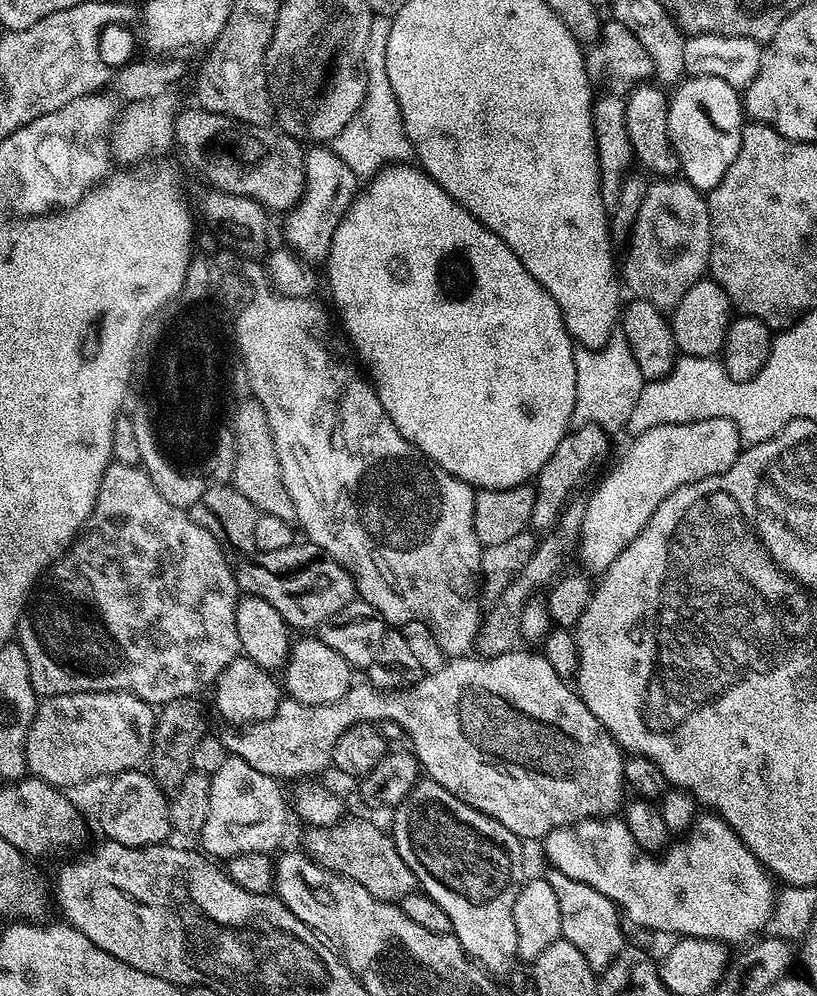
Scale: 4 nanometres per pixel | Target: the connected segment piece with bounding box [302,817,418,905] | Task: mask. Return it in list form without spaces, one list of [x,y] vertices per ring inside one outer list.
[[[349,818],[341,819],[330,827],[307,827],[302,845],[305,853],[319,866],[358,882],[358,886],[366,886],[366,890],[374,898],[384,900],[388,904],[399,905],[411,892],[417,891],[418,885],[413,871],[402,861],[402,856],[398,854],[397,846],[387,831],[382,832],[374,823],[364,818]]]

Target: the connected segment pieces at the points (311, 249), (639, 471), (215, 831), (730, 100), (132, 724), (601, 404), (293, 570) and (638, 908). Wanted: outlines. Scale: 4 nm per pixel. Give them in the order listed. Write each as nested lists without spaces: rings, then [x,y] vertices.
[[[312,146],[304,153],[306,182],[302,198],[283,217],[283,243],[309,261],[327,261],[334,230],[342,222],[358,195],[358,178],[331,146]]]
[[[728,418],[654,426],[645,434],[633,437],[629,443],[618,464],[609,470],[608,477],[584,504],[578,560],[592,574],[606,571],[610,562],[614,562],[614,558],[618,558],[618,554],[622,554],[622,550],[642,532],[654,511],[674,490],[724,473],[742,451],[740,431]]]
[[[231,754],[211,778],[210,810],[198,837],[199,847],[209,857],[221,856],[224,862],[238,854],[275,853],[288,828],[288,812],[290,816],[290,804],[286,792],[284,796],[280,789],[281,781],[262,774],[262,770],[254,770],[250,762],[242,762],[242,758]]]
[[[693,76],[671,93],[668,101],[668,121],[670,122],[670,138],[674,142],[674,150],[678,150],[680,172],[683,179],[702,193],[709,193],[722,182],[722,174],[730,170],[730,162],[738,154],[738,146],[742,138],[742,130],[746,123],[746,113],[742,107],[742,96],[737,89],[731,88],[722,78],[709,76]]]
[[[71,692],[41,699],[26,738],[28,772],[35,779],[69,790],[75,784],[96,780],[99,776],[111,778],[121,772],[139,769],[147,761],[155,725],[153,705],[129,692]]]
[[[609,335],[608,341],[599,346],[577,347],[574,366],[576,401],[572,424],[593,424],[609,434],[615,434],[619,428],[621,431],[627,425],[634,411],[634,402],[638,402],[638,394],[642,394],[646,383],[642,378],[642,370],[638,370],[638,362],[634,362],[634,354],[630,354],[630,346],[624,335]]]
[[[297,542],[286,546],[286,550],[255,551],[239,561],[234,571],[241,593],[270,602],[292,630],[319,629],[330,614],[338,614],[342,606],[357,599],[356,584],[351,574],[337,560],[330,558],[330,554],[311,542]]]
[[[702,814],[697,815],[692,823],[692,827],[687,831],[686,835],[683,838],[677,839],[659,859],[657,859],[653,853],[642,850],[642,846],[638,846],[638,842],[634,842],[634,834],[630,834],[630,830],[624,824],[623,819],[620,818],[583,820],[582,822],[571,824],[565,828],[556,828],[551,834],[544,837],[542,841],[544,856],[552,863],[551,867],[555,869],[555,871],[566,874],[566,878],[574,878],[574,882],[586,882],[586,886],[594,886],[594,890],[598,890],[598,894],[606,894],[606,898],[613,900],[616,907],[620,909],[621,913],[623,913],[631,923],[637,924],[640,927],[649,928],[650,931],[657,934],[673,932],[673,937],[676,938],[681,936],[693,936],[694,938],[719,940],[720,943],[729,946],[735,946],[735,944],[740,943],[740,945],[743,945],[745,942],[751,941],[753,937],[757,935],[755,932],[758,931],[759,928],[763,929],[768,921],[771,920],[772,910],[775,908],[778,899],[778,884],[772,873],[762,866],[762,862],[758,858],[754,858],[754,854],[746,846],[746,842],[742,842],[742,838],[738,838],[738,834],[734,834],[732,827],[730,827],[722,817],[715,814],[704,815],[708,816],[702,816]]]

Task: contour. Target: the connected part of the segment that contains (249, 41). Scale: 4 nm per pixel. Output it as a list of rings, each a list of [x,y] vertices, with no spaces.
[[[233,8],[222,34],[207,49],[208,57],[198,65],[202,78],[194,78],[195,103],[214,114],[229,116],[241,124],[271,125],[274,120],[272,96],[268,92],[268,70],[265,68],[266,54],[278,22],[280,11],[264,12],[254,16],[236,16]]]

